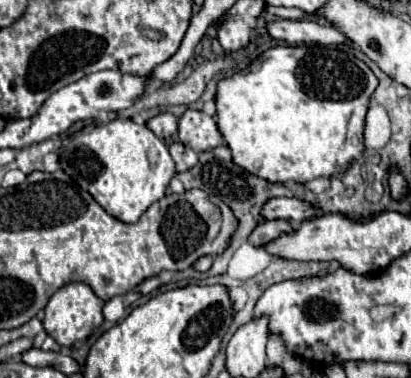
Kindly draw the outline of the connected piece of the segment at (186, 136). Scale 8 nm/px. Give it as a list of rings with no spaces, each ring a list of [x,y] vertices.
[[[187,109],[179,119],[179,141],[185,147],[191,147],[195,153],[211,151],[217,145],[223,145],[215,119],[195,109]]]

